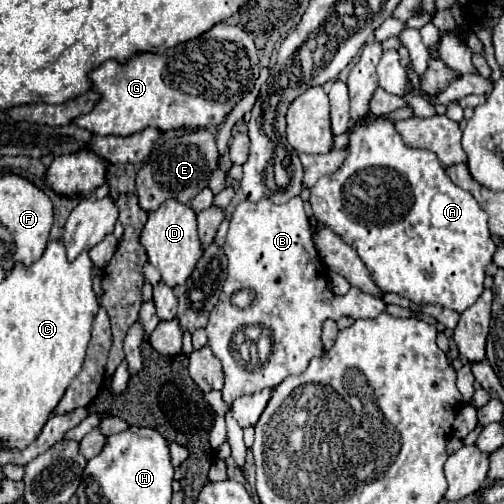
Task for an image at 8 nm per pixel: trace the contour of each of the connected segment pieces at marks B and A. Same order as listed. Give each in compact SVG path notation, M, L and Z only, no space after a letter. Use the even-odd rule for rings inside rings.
M300 196L292 198L286 204L274 204L268 198L262 198L258 202L246 200L238 204L230 220L224 252L228 256L228 278L220 292L218 304L210 312L206 334L208 346L224 366L226 384L222 388L222 398L228 408L228 444L232 448L232 458L236 460L238 468L244 470L248 448L242 438L242 428L232 418L232 402L244 394L254 394L264 388L276 388L284 378L302 374L312 358L326 354L320 334L322 324L328 318L376 318L384 312L386 304L382 298L374 298L354 286L346 296L336 296L330 290L328 274L326 268L322 272L320 256L316 252ZM240 290L248 290L252 296L252 302L246 308L238 308L232 304L232 296ZM254 324L270 330L272 350L262 364L258 358L244 358L244 354L240 354L238 350L242 344L240 330Z
M366 116L366 118L356 120L354 126L350 128L350 138L348 138L346 148L348 148L348 156L342 162L342 166L334 174L322 176L314 184L314 188L310 190L310 204L312 204L314 216L320 220L320 224L328 226L336 236L340 236L346 244L350 244L358 252L358 256L362 258L362 262L370 270L370 274L376 280L376 284L380 286L380 290L400 294L414 304L422 304L422 306L438 304L438 306L444 306L444 308L450 308L450 310L456 310L456 312L464 312L468 306L472 306L478 300L478 296L484 292L484 268L492 262L492 254L496 250L496 244L492 242L492 236L488 232L488 214L480 208L480 204L474 200L474 196L470 192L462 190L460 186L456 186L448 178L448 174L440 166L436 154L432 154L428 150L420 150L420 148L408 148L402 142L402 136L394 130L394 124L386 118L382 118L382 116L378 116L378 118L376 116L372 116L372 118Z

